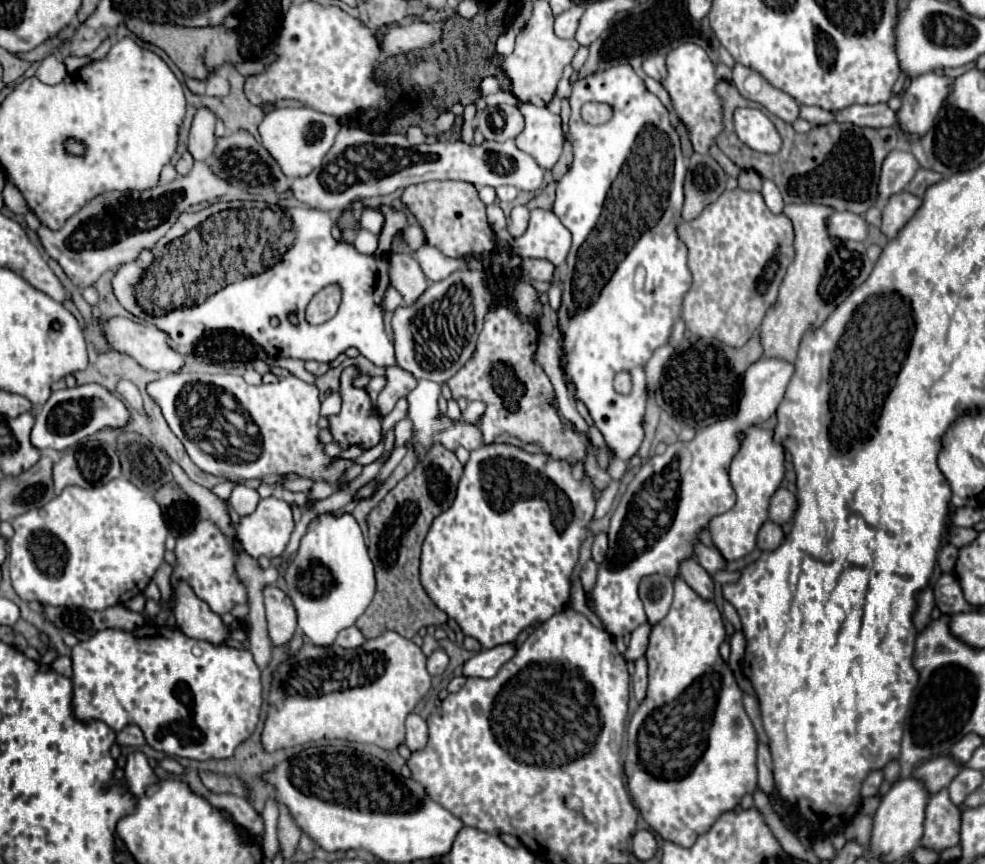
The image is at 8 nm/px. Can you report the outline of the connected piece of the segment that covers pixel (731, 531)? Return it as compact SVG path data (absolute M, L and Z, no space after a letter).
M760 427L748 429L742 449L736 453L730 465L730 481L738 495L738 501L728 513L724 513L722 517L714 517L714 521L710 521L710 533L714 545L728 561L740 559L756 547L756 533L762 527L762 523L768 519L770 499L780 487L786 473L784 453L786 447L774 441L774 429L760 429Z

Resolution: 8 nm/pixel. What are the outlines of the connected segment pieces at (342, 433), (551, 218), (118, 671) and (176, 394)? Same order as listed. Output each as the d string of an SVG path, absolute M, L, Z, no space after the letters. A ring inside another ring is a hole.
M356 365L346 367L340 375L340 397L342 407L338 415L330 415L328 429L332 433L332 441L338 443L342 449L348 449L352 445L360 445L362 449L372 449L382 441L382 417L378 415L376 407L370 401L370 395L366 387L354 387L354 379L360 375L360 369Z
M532 209L528 231L514 241L514 253L522 257L538 257L562 267L572 245L570 231L552 211Z
M144 625L142 629L136 631L120 631L120 629L104 629L102 633L96 633L90 637L90 641L80 641L72 649L72 663L74 663L74 713L80 721L90 721L98 719L104 721L112 731L122 731L126 725L134 723L144 731L144 737L150 747L166 753L166 755L176 755L176 757L188 757L188 759L228 759L232 757L234 749L252 735L258 723L260 715L260 705L262 705L262 685L260 685L260 669L254 663L254 657L248 649L234 649L228 645L212 645L210 641L204 639L190 639L186 637L180 629L174 627L164 627L164 625Z
M182 373L182 375L166 375L160 381L154 381L148 385L148 395L160 405L170 429L174 435L182 441L186 447L190 459L206 473L224 477L228 481L242 483L246 479L262 479L264 483L278 483L282 481L284 473L298 473L302 477L310 477L314 481L328 481L336 483L348 467L352 467L352 461L344 459L330 459L324 455L324 445L318 443L318 427L316 421L320 419L320 399L318 399L318 389L294 375L280 379L278 383L270 385L248 385L242 377L238 375L204 375L204 373ZM208 387L218 387L226 393L230 393L238 405L242 405L248 413L250 419L258 425L260 429L260 443L258 443L258 455L244 459L238 455L238 449L230 447L222 439L216 439L218 433L214 433L212 425L206 425L206 415L204 409L202 413L190 413L190 405L196 405L198 401L204 405L204 391L208 393Z

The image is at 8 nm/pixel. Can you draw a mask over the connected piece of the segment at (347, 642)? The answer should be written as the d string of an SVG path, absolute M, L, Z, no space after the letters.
M346 627L346 629L342 629L340 633L338 633L338 637L336 637L336 643L338 645L342 645L342 647L358 647L358 645L362 645L362 641L364 641L364 635L360 633L360 629L358 627Z

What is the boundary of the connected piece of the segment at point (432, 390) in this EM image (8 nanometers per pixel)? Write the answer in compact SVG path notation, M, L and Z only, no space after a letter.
M420 379L418 387L406 395L410 409L408 409L408 417L414 421L414 439L410 441L410 445L418 451L418 457L422 459L426 455L426 451L434 445L434 443L442 443L446 445L450 451L456 451L460 445L464 445L468 451L482 447L482 437L478 437L478 427L476 423L460 423L460 421L452 421L448 417L438 417L438 397L442 393L440 383L428 381L428 379Z

